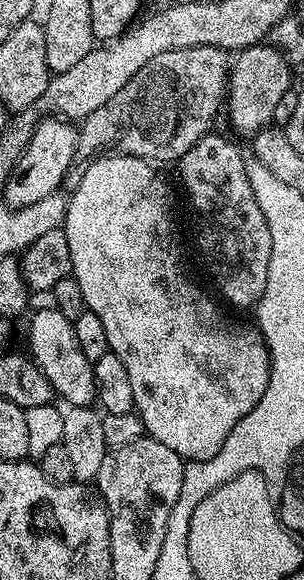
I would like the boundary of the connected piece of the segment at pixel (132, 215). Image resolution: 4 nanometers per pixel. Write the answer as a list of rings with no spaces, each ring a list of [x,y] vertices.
[[[108,154],[92,160],[85,170],[81,182],[70,193],[67,202],[67,217],[61,225],[65,238],[69,238],[69,258],[71,259],[71,276],[83,295],[86,311],[97,314],[101,318],[101,326],[105,329],[107,347],[121,362],[125,362],[125,370],[129,373],[129,383],[133,386],[135,412],[143,419],[144,433],[150,439],[161,442],[161,446],[169,446],[184,461],[208,460],[221,450],[225,438],[229,438],[229,430],[261,402],[261,394],[265,394],[265,386],[269,386],[271,377],[271,355],[258,327],[242,324],[239,320],[230,320],[205,293],[199,289],[199,284],[187,273],[183,265],[183,252],[179,249],[179,236],[175,233],[175,216],[171,213],[171,192],[167,184],[154,172],[152,165],[136,156]]]

